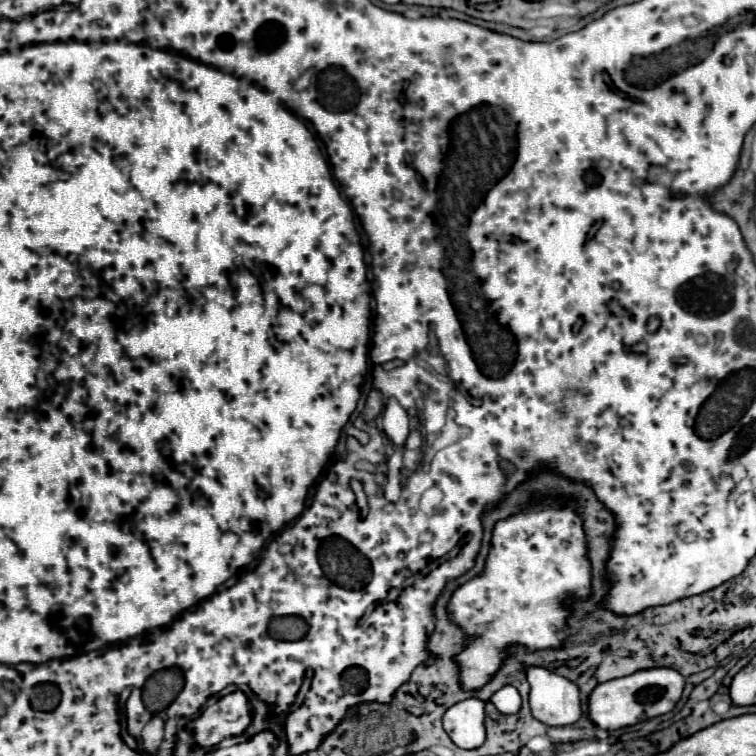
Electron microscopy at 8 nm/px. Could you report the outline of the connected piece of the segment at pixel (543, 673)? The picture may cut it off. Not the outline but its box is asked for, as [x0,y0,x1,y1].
[527,667,581,725]

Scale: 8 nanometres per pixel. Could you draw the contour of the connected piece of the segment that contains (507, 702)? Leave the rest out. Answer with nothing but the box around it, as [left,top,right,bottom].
[491,685,521,715]

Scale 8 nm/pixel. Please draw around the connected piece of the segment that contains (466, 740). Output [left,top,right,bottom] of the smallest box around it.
[442,697,485,749]

